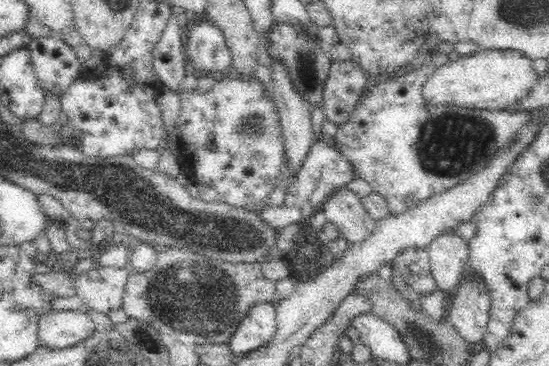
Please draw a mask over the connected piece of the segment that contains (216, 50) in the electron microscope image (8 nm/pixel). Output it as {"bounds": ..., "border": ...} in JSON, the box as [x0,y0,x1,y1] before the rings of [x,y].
{"bounds":[184,17,231,73],"border":[[[202,17],[198,21],[192,22],[190,30],[187,28],[184,35],[186,36],[190,69],[206,69],[211,73],[231,70],[230,50],[225,42],[223,32],[216,26],[208,23]]]}

